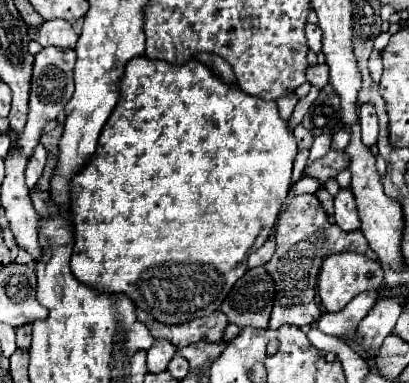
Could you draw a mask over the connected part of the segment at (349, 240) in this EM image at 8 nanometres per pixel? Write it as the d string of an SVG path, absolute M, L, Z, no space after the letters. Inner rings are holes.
M316 195L294 197L288 209L284 211L284 215L280 217L274 237L276 237L276 251L272 259L264 265L266 273L274 275L274 283L276 283L276 297L274 297L274 307L270 315L270 329L278 329L284 323L290 323L296 327L316 323L320 315L320 309L316 307L316 301L314 301L316 281L318 281L318 273L324 263L324 257L342 253L342 251L364 253L368 249L368 243L362 233L342 231L340 227L330 223Z

